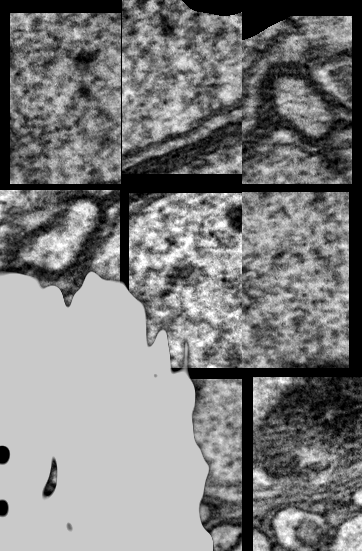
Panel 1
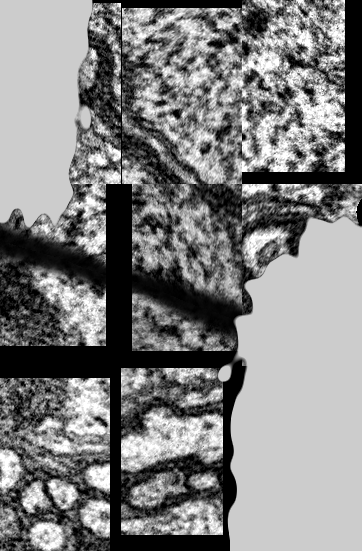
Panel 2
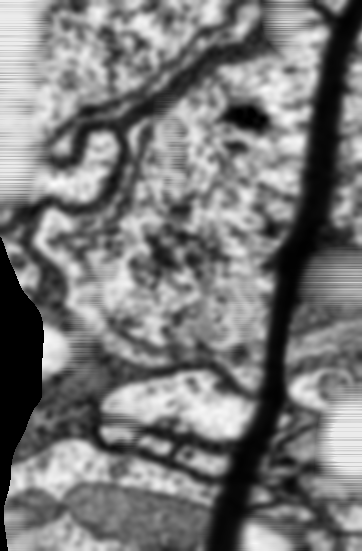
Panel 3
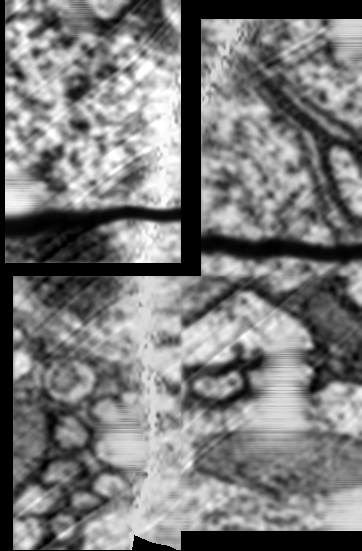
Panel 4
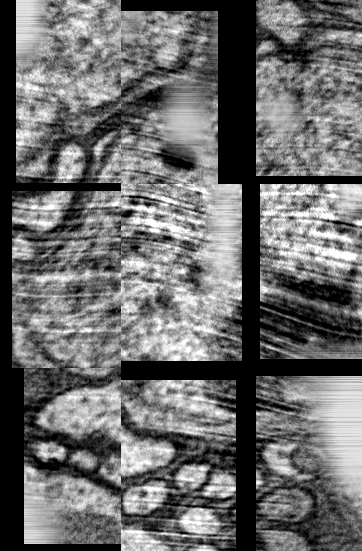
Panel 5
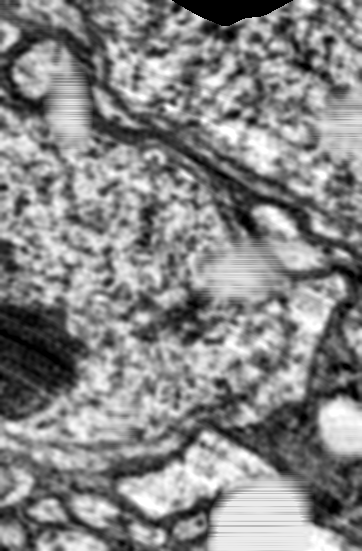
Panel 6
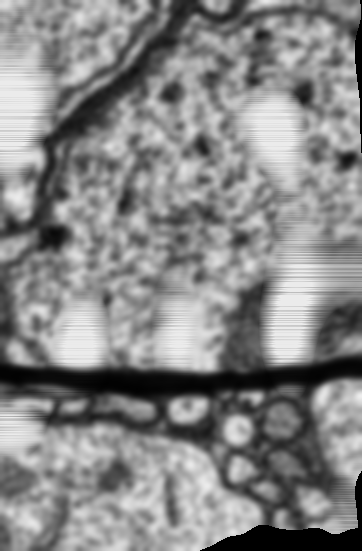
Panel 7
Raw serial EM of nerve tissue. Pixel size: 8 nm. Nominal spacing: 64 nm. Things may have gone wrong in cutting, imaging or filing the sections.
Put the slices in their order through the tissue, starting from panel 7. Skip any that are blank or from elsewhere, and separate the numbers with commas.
7, 2, 1, 5, 3, 4, 6

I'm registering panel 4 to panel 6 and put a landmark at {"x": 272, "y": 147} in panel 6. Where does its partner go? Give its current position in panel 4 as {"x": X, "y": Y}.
{"x": 342, "y": 93}

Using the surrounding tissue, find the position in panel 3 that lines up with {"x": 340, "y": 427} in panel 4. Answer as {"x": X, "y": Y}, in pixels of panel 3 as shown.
{"x": 85, "y": 475}

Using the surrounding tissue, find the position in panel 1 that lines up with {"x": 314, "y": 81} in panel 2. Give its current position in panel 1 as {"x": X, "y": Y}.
{"x": 62, "y": 69}

